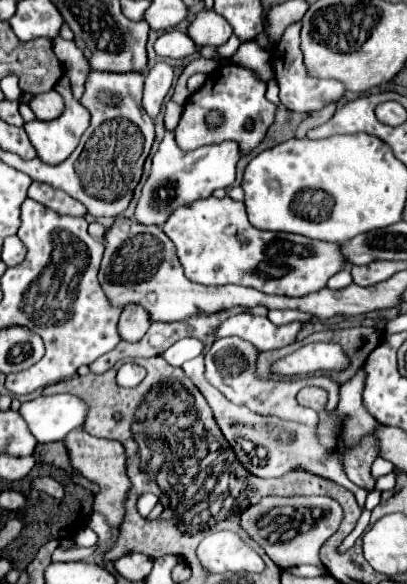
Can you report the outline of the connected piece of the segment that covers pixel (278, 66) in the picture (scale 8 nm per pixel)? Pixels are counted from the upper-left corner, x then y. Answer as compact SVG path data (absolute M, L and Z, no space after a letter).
M301 21L291 23L283 31L283 37L271 49L271 65L273 65L273 71L275 71L275 79L279 83L279 99L281 99L281 103L291 111L311 113L311 111L323 109L331 101L339 101L343 97L343 93L345 93L345 85L341 81L335 81L335 79L325 79L323 81L323 79L317 79L317 77L309 75L309 71L307 71L307 67L303 63L301 49L299 49L299 31L301 31Z

